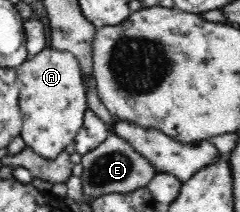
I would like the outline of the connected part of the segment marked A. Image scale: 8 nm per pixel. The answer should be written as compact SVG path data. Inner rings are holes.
M50 47L29 57L17 67L16 73L23 121L20 137L36 154L46 159L54 159L68 145L74 143L88 111L86 82L80 64L74 54Z

